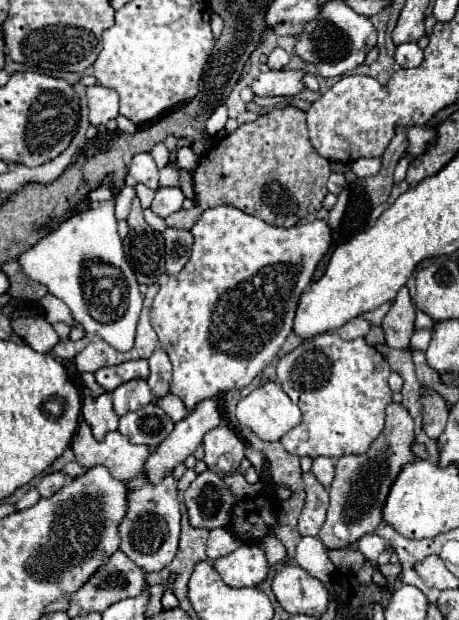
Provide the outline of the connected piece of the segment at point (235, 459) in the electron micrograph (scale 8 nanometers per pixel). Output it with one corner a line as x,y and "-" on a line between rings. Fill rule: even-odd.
222,424
212,428
204,434
204,462
210,472
216,472
220,476
232,474
238,470
242,458
244,458
244,442
238,438
238,434

